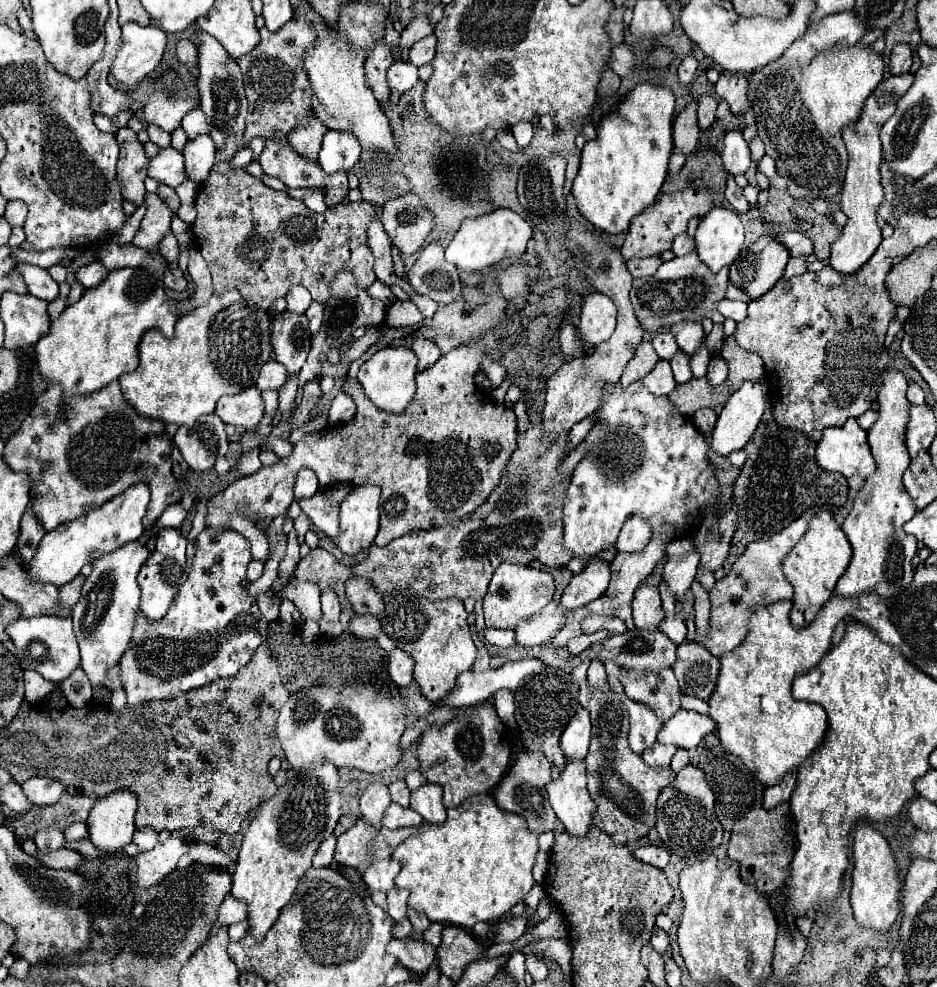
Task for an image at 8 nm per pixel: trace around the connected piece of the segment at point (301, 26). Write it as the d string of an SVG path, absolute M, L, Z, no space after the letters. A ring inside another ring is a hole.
M299 5L293 19L287 21L277 33L269 33L269 29L263 27L261 43L251 53L237 59L243 71L243 83L249 101L249 113L243 133L245 145L249 145L253 137L285 141L289 131L297 125L305 125L311 115L313 89L309 89L309 79L305 69L301 67L301 57L309 47L315 45L317 35L313 33L307 11L309 9Z

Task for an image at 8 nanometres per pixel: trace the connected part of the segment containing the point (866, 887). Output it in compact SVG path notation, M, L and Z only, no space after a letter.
M857 825L853 835L853 889L851 907L859 925L873 931L887 931L901 911L901 877L899 865L891 855L887 839L869 825Z

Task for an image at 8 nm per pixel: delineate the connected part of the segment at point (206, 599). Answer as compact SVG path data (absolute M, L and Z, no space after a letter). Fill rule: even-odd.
M201 531L197 539L187 545L187 581L179 589L171 609L157 623L149 623L139 613L135 621L131 649L123 655L119 663L123 687L131 707L149 701L173 699L179 693L203 687L219 677L233 677L237 675L241 665L249 661L253 651L267 637L267 621L261 615L257 603L245 591L245 573L251 559L253 557L249 541L237 531L223 531L219 535Z

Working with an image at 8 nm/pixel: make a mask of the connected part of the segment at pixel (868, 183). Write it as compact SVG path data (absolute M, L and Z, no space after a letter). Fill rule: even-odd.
M913 73L905 75L891 75L881 81L875 93L869 95L865 109L855 127L845 127L843 141L849 151L849 165L841 193L841 209L847 215L847 225L843 227L843 235L831 247L831 267L841 273L855 273L877 249L881 243L881 229L875 221L875 211L883 199L883 187L879 181L879 165L881 165L881 139L879 131L881 125L895 113L895 103L907 89L913 85ZM887 93L887 101L883 95Z

